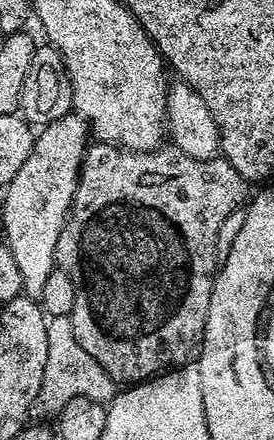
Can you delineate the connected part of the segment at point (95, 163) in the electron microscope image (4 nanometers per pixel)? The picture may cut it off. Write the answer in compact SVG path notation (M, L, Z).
M93 143L86 148L85 158L81 164L81 174L77 177L77 190L73 196L73 205L69 208L69 217L65 220L65 226L59 235L59 243L55 247L55 255L57 256L55 265L56 268L67 271L67 275L71 275L71 283L75 283L75 307L73 308L73 314L69 316L69 321L73 325L73 330L75 331L75 339L79 339L79 347L83 347L83 351L87 351L87 355L91 355L91 359L95 359L95 363L99 363L99 367L103 367L103 371L107 371L107 375L111 375L113 381L118 383L140 383L148 381L150 377L156 377L168 370L192 366L197 358L200 357L201 344L203 343L203 331L205 330L205 324L207 323L207 307L211 307L213 281L217 277L219 268L217 237L226 228L225 220L227 220L237 208L238 212L238 210L246 204L247 193L245 197L245 189L247 189L247 183L241 178L239 171L235 171L235 167L231 167L231 163L226 161L224 156L221 155L212 157L206 161L200 161L199 159L193 159L191 155L187 155L175 147L152 149L150 153L132 153L130 149L122 149L119 145L106 145L104 143Z

